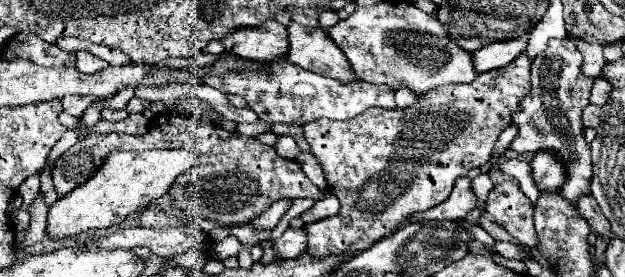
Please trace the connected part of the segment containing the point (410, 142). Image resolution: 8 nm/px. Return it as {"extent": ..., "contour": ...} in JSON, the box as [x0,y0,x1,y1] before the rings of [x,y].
{"extent":[303,51,531,259],"contour":[[[523,51],[519,55],[519,59],[513,59],[507,67],[501,67],[501,69],[493,69],[493,71],[485,71],[485,73],[479,73],[477,79],[473,83],[453,83],[453,85],[443,85],[443,87],[437,87],[435,91],[427,91],[423,95],[417,97],[417,103],[409,109],[383,109],[383,107],[371,107],[367,111],[363,111],[363,115],[357,115],[355,119],[349,119],[349,121],[331,121],[331,119],[317,119],[317,121],[311,121],[311,123],[305,123],[303,125],[303,131],[305,131],[305,141],[309,143],[311,147],[311,153],[317,157],[317,161],[321,163],[323,167],[323,175],[327,179],[327,187],[335,193],[335,197],[341,201],[341,209],[335,217],[327,217],[327,219],[321,219],[317,223],[311,223],[311,225],[305,225],[307,227],[307,233],[309,233],[309,243],[307,243],[307,253],[313,255],[315,259],[323,257],[323,255],[329,255],[329,253],[335,253],[335,255],[345,255],[345,259],[369,249],[375,241],[383,239],[385,235],[397,231],[401,225],[403,225],[403,219],[407,219],[407,215],[415,213],[415,211],[427,211],[439,203],[443,203],[449,195],[451,195],[451,187],[453,183],[459,179],[459,177],[465,177],[471,169],[475,167],[481,167],[489,161],[491,157],[491,151],[495,147],[495,141],[499,137],[501,131],[505,131],[511,123],[511,113],[519,107],[519,101],[531,91],[531,75],[529,75],[529,65],[531,65],[531,59],[529,59],[529,53]]]}

